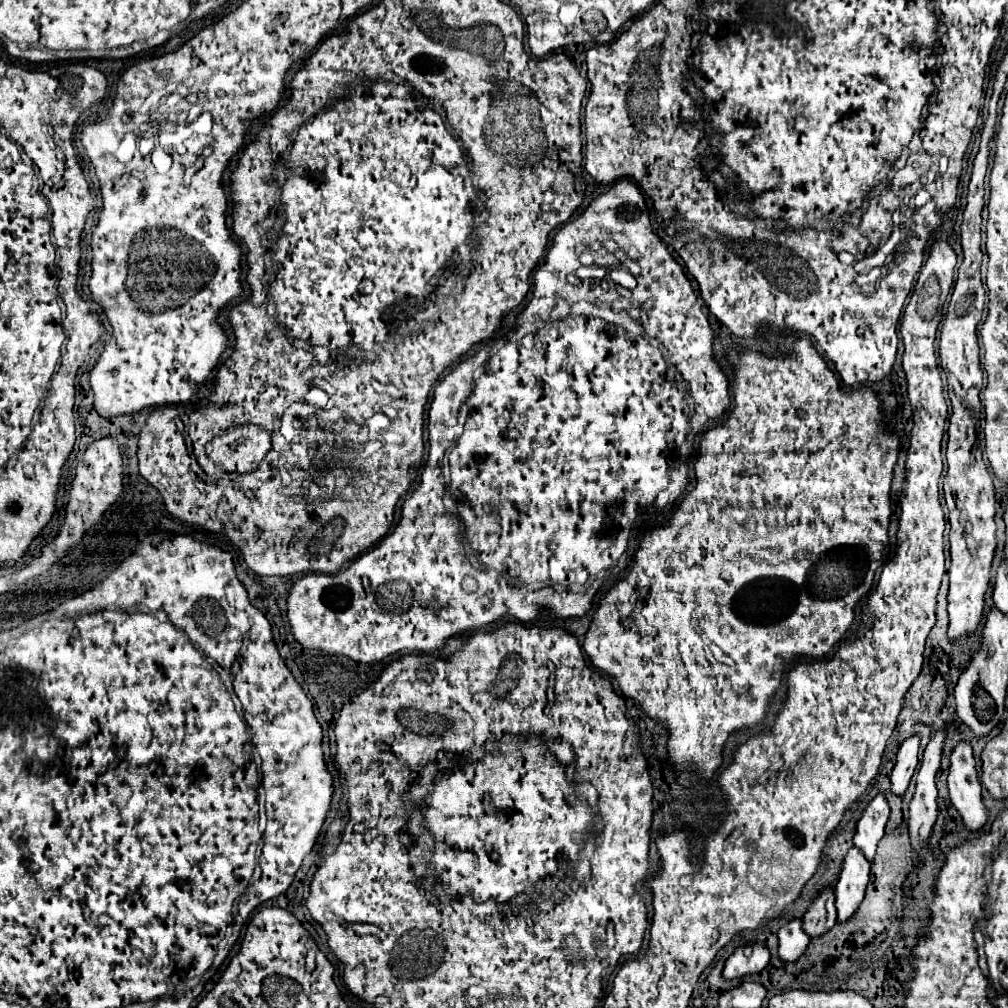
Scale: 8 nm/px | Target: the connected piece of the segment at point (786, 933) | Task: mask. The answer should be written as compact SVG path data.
M792 918L788 924L784 924L778 932L778 938L778 954L784 962L798 960L810 942L810 936L806 936L806 932L802 930L802 918Z

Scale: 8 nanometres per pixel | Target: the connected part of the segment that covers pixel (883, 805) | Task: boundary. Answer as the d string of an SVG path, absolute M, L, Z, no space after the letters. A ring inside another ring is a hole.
M876 794L856 824L854 844L864 852L864 856L868 856L870 862L874 860L876 844L878 844L880 836L884 834L888 816L890 816L890 808L888 808L886 796Z

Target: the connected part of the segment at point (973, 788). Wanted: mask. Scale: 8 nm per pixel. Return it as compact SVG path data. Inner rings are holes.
M968 740L956 744L950 756L948 774L950 800L960 812L962 822L968 830L978 830L986 822L986 806L982 804L982 786L976 774L976 762Z

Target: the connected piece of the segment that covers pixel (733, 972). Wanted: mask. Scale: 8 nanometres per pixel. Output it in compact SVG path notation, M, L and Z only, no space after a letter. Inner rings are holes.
M754 944L754 954L752 956L744 956L742 948L736 948L730 958L726 960L726 966L724 966L724 972L722 976L726 980L730 978L740 978L740 976L746 976L746 974L756 974L760 970L764 970L770 962L770 950L766 944Z

